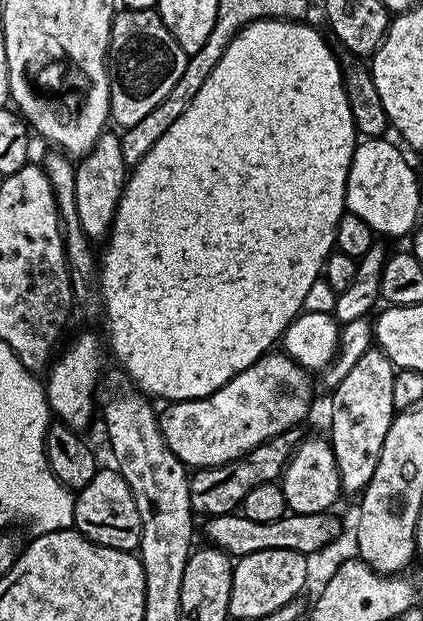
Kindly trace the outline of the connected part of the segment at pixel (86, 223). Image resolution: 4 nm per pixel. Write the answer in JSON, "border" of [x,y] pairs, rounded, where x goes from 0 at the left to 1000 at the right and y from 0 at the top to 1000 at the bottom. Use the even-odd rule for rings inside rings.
{"border":[[[248,213],[220,232],[210,246],[184,256],[177,271],[173,303],[182,308],[182,354],[191,354],[191,367],[208,386],[251,385],[262,374],[262,362],[291,314],[291,298],[300,295],[305,269],[286,251],[286,225],[281,216]]]}

